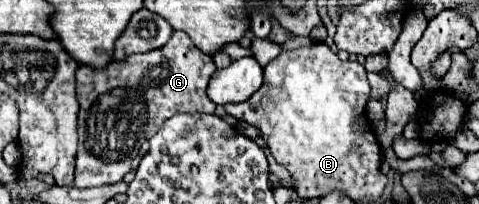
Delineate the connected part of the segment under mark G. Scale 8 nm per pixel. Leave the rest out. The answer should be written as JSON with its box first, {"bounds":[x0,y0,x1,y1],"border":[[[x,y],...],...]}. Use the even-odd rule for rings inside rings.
{"bounds":[74,31,216,187],"border":[[[174,31],[170,41],[162,47],[162,49],[154,49],[150,53],[140,53],[140,55],[130,55],[126,57],[124,61],[114,61],[110,65],[106,65],[104,69],[92,69],[88,65],[80,65],[78,71],[76,71],[76,99],[80,103],[80,111],[78,111],[78,155],[76,155],[76,171],[74,171],[74,187],[98,187],[98,185],[106,185],[106,183],[118,183],[124,179],[124,175],[132,169],[136,169],[142,161],[142,157],[146,155],[146,151],[150,151],[150,145],[148,145],[148,139],[154,137],[160,129],[160,125],[170,119],[172,115],[176,113],[214,113],[216,105],[208,99],[206,95],[206,87],[208,87],[208,81],[212,77],[212,73],[216,71],[216,65],[214,65],[214,59],[206,53],[202,53],[200,49],[194,47],[194,43],[190,41],[190,37],[182,31]]]}

